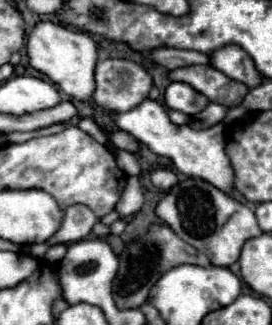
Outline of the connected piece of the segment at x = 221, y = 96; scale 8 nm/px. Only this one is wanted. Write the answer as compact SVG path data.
M205 64L175 68L175 70L169 70L167 76L173 82L185 82L185 84L193 86L197 92L205 94L211 102L223 104L227 108L237 106L237 102L241 102L241 94L245 94L245 90L249 90L243 82L231 80L223 72L219 72L211 66L205 66Z

